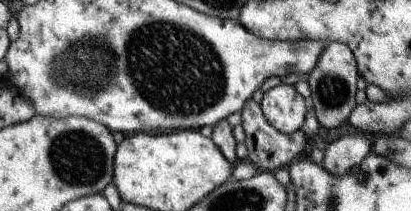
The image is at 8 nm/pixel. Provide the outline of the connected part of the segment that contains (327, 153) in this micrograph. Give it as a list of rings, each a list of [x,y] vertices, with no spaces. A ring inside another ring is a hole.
[[[349,130],[346,136],[341,136],[326,145],[322,151],[321,168],[326,168],[334,176],[344,176],[346,172],[358,168],[360,162],[362,162],[363,158],[370,151],[370,143],[371,141],[368,140],[368,136],[359,131]]]

